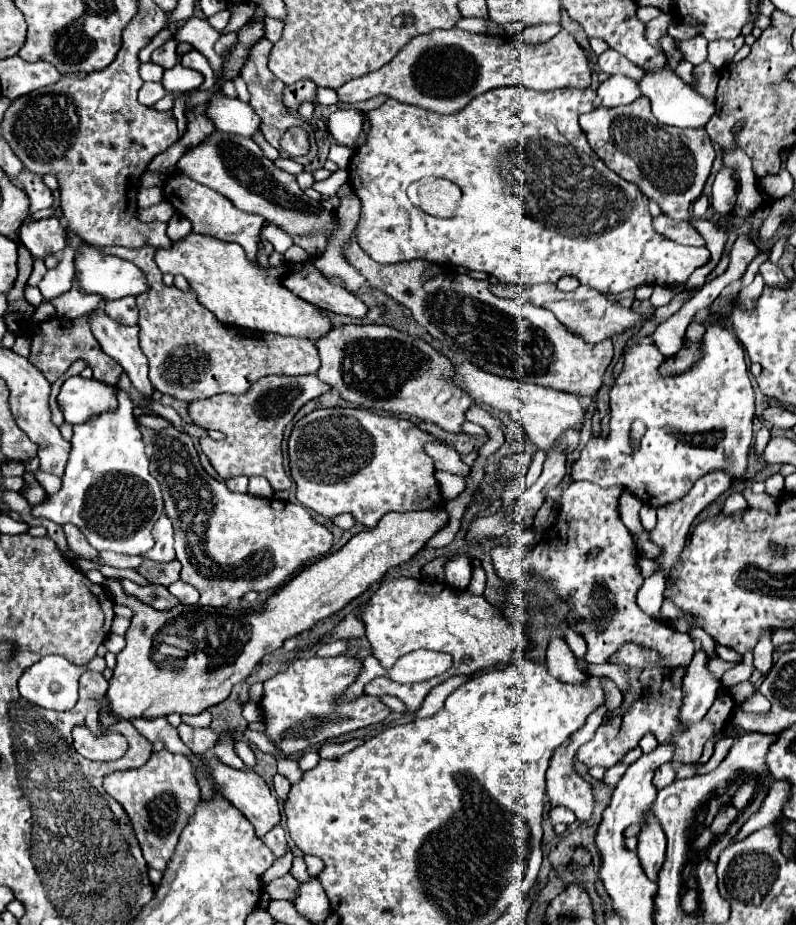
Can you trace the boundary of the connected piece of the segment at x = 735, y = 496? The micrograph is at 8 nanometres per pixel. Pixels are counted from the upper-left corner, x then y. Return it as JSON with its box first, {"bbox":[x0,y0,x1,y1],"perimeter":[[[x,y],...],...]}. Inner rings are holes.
{"bbox":[722,492,748,514],"perimeter":[[[732,492],[732,494],[726,498],[722,512],[724,512],[724,514],[732,514],[732,512],[738,512],[742,506],[748,506],[746,500],[744,500],[744,496],[742,496],[740,492]]]}

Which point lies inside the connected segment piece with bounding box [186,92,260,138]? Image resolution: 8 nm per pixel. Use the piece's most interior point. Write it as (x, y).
(231, 116)

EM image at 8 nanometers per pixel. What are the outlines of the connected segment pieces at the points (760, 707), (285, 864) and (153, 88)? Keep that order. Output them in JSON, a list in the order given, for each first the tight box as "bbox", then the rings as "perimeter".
[{"bbox":[741,691,771,713],"perimeter":[[[758,691],[754,696],[742,702],[741,706],[748,706],[748,709],[755,713],[767,713],[771,708],[771,703]]]},{"bbox":[260,848,293,884],"perimeter":[[[288,848],[288,852],[282,858],[275,859],[273,865],[266,870],[266,874],[262,874],[262,878],[260,878],[262,884],[268,884],[270,880],[286,875],[292,866],[293,859],[291,849]]]},{"bbox":[138,82,166,106],"perimeter":[[[146,82],[140,90],[138,90],[138,102],[144,106],[154,106],[160,98],[166,96],[166,90],[160,82]]]}]

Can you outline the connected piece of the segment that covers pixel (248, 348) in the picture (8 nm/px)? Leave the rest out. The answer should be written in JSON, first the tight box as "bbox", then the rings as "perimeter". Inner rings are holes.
{"bbox":[102,246,320,402],"perimeter":[[[144,246],[144,250],[128,250],[128,248],[102,248],[102,254],[120,256],[124,260],[134,262],[148,274],[148,282],[152,284],[152,290],[148,294],[140,294],[136,298],[138,310],[140,310],[140,346],[150,362],[150,378],[152,386],[168,394],[176,400],[194,402],[202,398],[210,398],[214,394],[244,394],[250,384],[254,384],[258,378],[268,374],[284,374],[284,376],[300,376],[300,374],[312,374],[320,368],[320,356],[316,346],[312,342],[304,342],[302,338],[280,338],[278,334],[252,334],[252,330],[240,330],[238,326],[224,326],[216,320],[212,312],[208,312],[196,298],[194,290],[182,292],[176,284],[166,286],[162,282],[162,272],[158,270],[154,262],[154,250],[150,246]]]}

